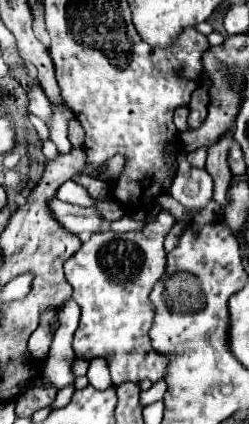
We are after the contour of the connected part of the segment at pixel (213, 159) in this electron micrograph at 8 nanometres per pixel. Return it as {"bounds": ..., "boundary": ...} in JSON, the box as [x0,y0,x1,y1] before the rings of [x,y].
{"bounds":[205,132,233,206],"boundary":[[[227,132],[217,144],[209,146],[209,156],[207,156],[207,166],[205,166],[213,178],[213,200],[219,206],[227,204],[227,188],[233,178],[227,164],[229,144],[231,144],[231,132]]]}

